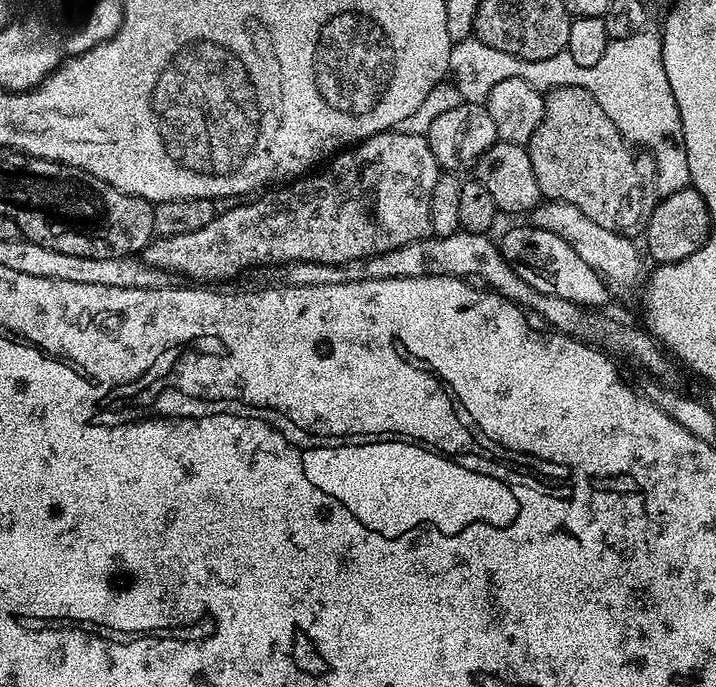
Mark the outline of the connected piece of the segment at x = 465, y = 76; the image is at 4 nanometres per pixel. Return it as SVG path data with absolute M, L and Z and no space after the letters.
M645 30L630 38L609 40L602 62L593 68L578 66L566 50L554 54L554 58L523 60L514 54L502 54L502 50L494 50L494 46L486 46L475 38L453 43L448 66L450 80L456 83L459 99L464 102L472 96L487 101L490 90L506 78L522 78L541 90L565 88L568 84L588 89L624 139L633 145L641 144L652 155L649 157L656 165L656 190L661 197L689 187L690 166L686 166L686 146L680 138L680 111L662 66L662 46L655 31Z

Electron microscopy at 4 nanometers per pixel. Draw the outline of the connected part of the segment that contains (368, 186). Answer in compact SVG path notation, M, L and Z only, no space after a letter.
M404 131L379 132L353 144L331 157L319 170L257 195L253 204L240 202L237 208L228 208L225 212L223 209L204 229L153 239L144 249L142 260L165 274L177 272L180 276L189 276L192 282L212 282L208 280L228 280L247 268L260 268L263 264L289 266L297 261L349 264L431 236L430 194L434 194L438 165L427 139Z

